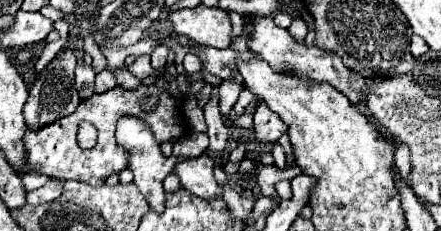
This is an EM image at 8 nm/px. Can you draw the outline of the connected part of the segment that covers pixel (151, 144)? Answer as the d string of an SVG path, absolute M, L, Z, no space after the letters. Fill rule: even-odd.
M123 117L117 123L117 143L123 145L125 149L129 149L129 169L133 171L135 179L133 183L139 187L139 191L145 195L151 211L155 213L163 213L163 205L165 205L165 191L163 191L163 179L175 169L175 163L169 161L167 157L161 155L159 151L159 143L155 141L155 137L151 135L151 129L135 119L135 117Z

